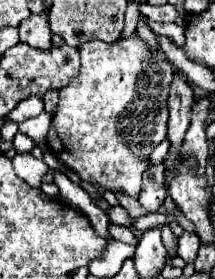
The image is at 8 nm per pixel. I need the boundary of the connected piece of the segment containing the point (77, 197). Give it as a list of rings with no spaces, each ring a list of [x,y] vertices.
[[[55,172],[55,184],[57,184],[59,192],[61,192],[61,200],[65,200],[69,206],[73,206],[73,208],[77,208],[79,212],[83,212],[83,214],[91,220],[95,232],[97,232],[99,236],[103,236],[105,240],[109,240],[109,238],[111,238],[109,232],[107,232],[109,218],[107,218],[107,214],[89,198],[89,194],[87,194],[81,186],[73,184],[73,182],[71,182],[65,174],[61,174],[61,172]]]

